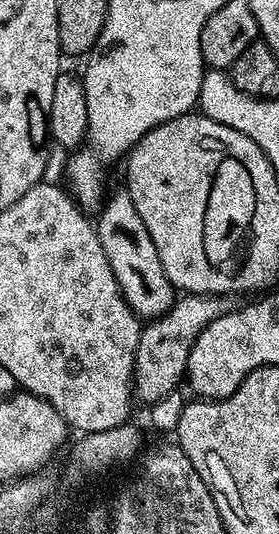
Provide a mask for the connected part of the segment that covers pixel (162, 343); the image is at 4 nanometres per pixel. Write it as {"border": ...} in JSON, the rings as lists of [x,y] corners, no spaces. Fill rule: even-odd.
{"border":[[[183,293],[165,311],[165,315],[148,320],[139,330],[137,355],[135,356],[135,383],[133,397],[136,402],[144,401],[150,407],[167,394],[178,390],[187,372],[189,351],[209,323],[221,315],[231,312],[233,305],[227,297],[206,293]]]}

